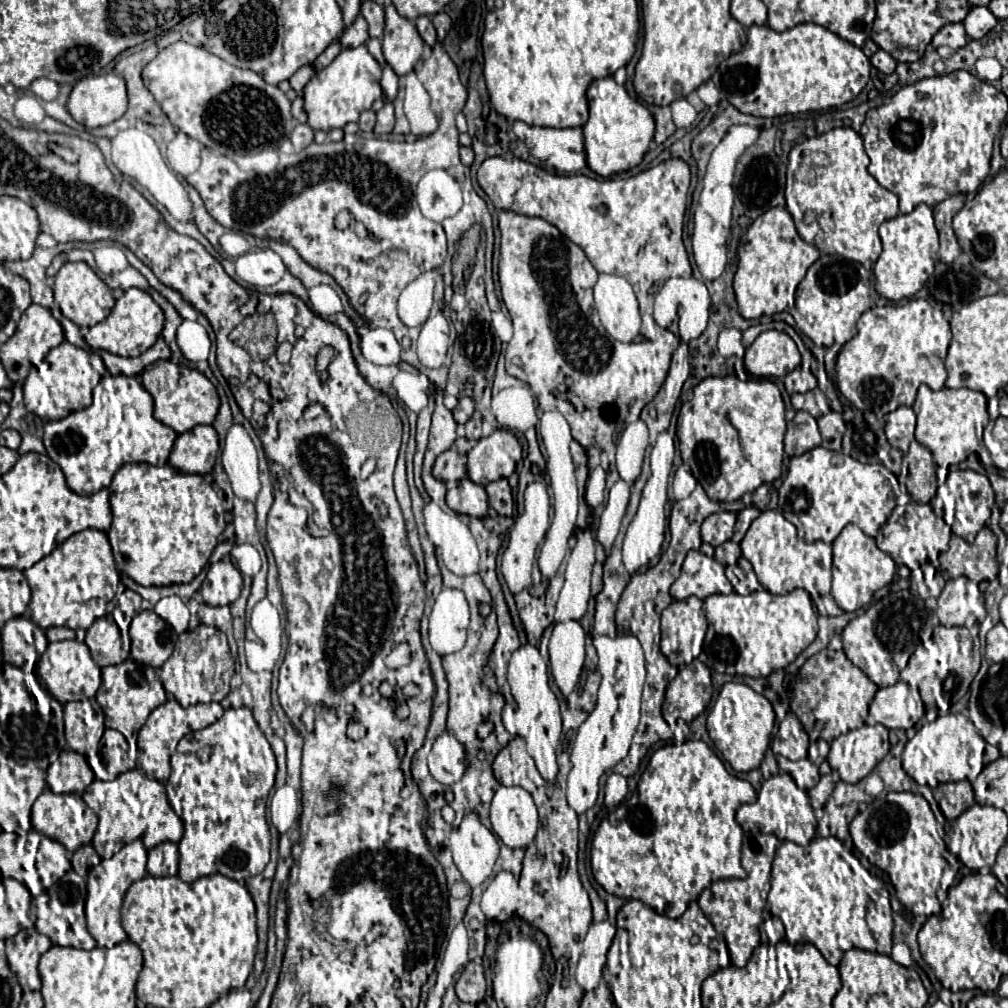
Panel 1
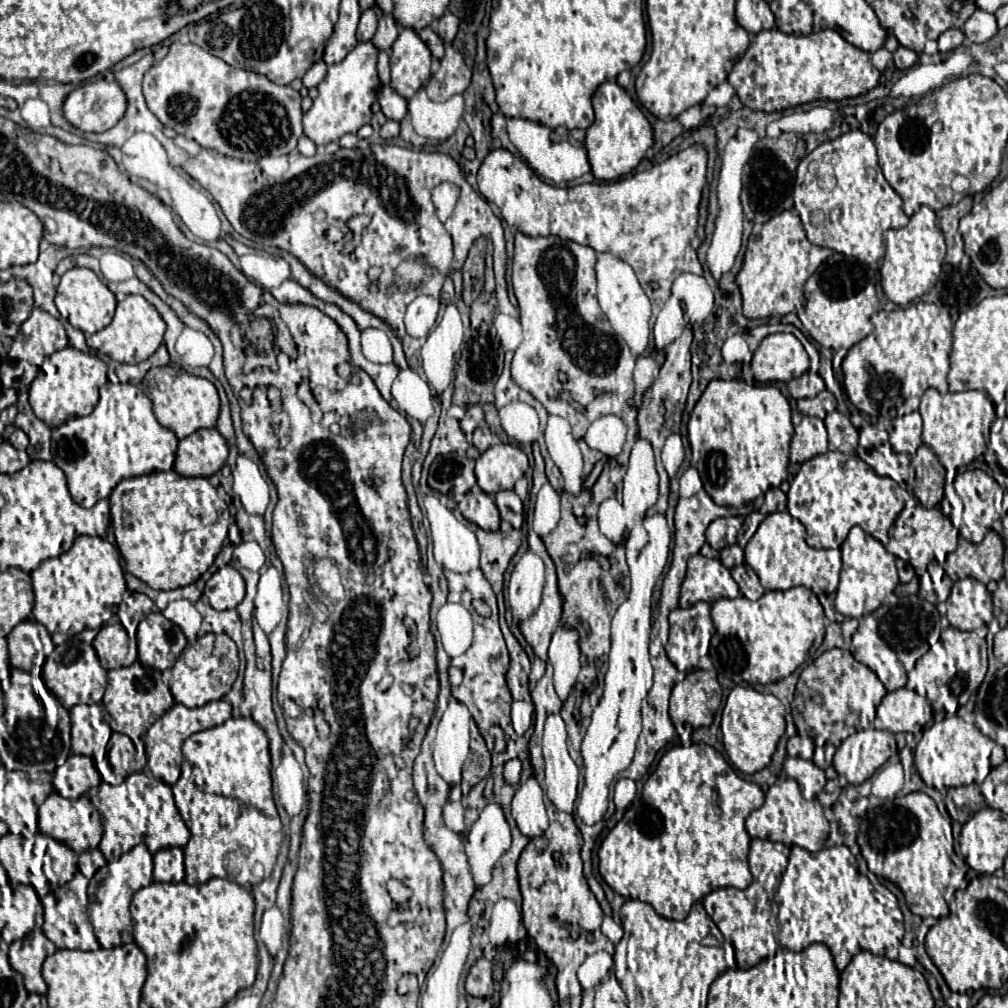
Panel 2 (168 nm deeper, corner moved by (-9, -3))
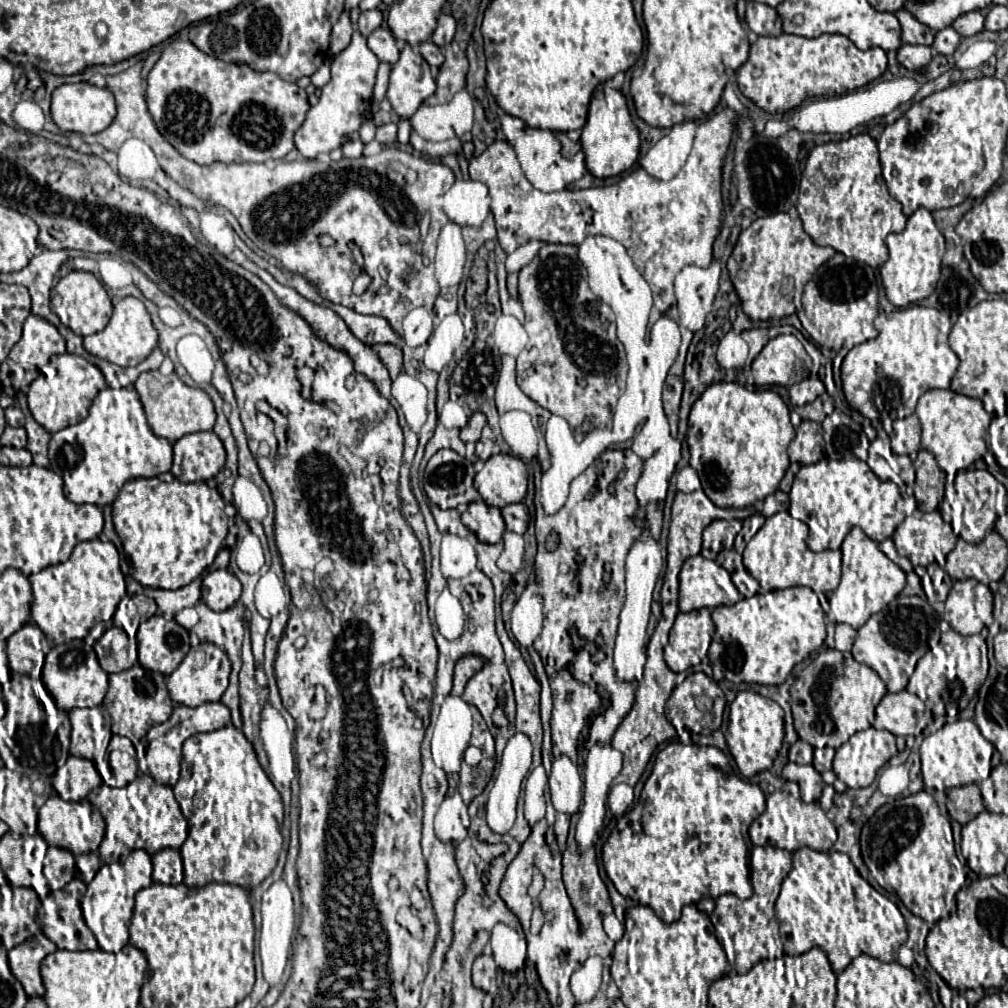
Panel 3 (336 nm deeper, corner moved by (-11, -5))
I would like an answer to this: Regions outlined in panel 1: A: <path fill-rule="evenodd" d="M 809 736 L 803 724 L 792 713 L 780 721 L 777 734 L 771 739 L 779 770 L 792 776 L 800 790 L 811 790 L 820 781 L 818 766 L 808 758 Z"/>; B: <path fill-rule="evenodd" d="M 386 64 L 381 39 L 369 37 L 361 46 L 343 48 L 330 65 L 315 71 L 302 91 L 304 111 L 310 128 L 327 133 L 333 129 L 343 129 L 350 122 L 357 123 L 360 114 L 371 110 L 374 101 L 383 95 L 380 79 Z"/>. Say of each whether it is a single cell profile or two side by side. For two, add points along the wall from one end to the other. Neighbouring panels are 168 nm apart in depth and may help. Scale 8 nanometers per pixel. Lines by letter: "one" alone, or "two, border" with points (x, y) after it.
A: two, border (776, 755), (781, 754), (792, 760), (807, 757)
B: two, border (365, 44), (367, 51), (382, 67)

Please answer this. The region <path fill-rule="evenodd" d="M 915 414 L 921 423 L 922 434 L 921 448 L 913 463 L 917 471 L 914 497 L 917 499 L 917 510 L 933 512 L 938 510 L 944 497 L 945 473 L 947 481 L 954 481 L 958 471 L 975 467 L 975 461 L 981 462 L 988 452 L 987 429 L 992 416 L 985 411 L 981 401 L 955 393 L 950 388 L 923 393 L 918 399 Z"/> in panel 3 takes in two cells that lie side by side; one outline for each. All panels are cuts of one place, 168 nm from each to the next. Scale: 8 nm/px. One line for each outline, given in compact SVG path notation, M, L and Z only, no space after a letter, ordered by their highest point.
M933 389L919 397L915 414L922 427L921 448L929 451L939 468L947 473L947 481L954 481L958 471L975 467L987 453L987 436L992 416L985 411L983 403L966 397L951 389Z
M920 448L917 458L915 458L915 479L914 497L917 499L917 510L923 512L933 512L940 507L944 497L945 472L939 468L933 456L926 449Z

